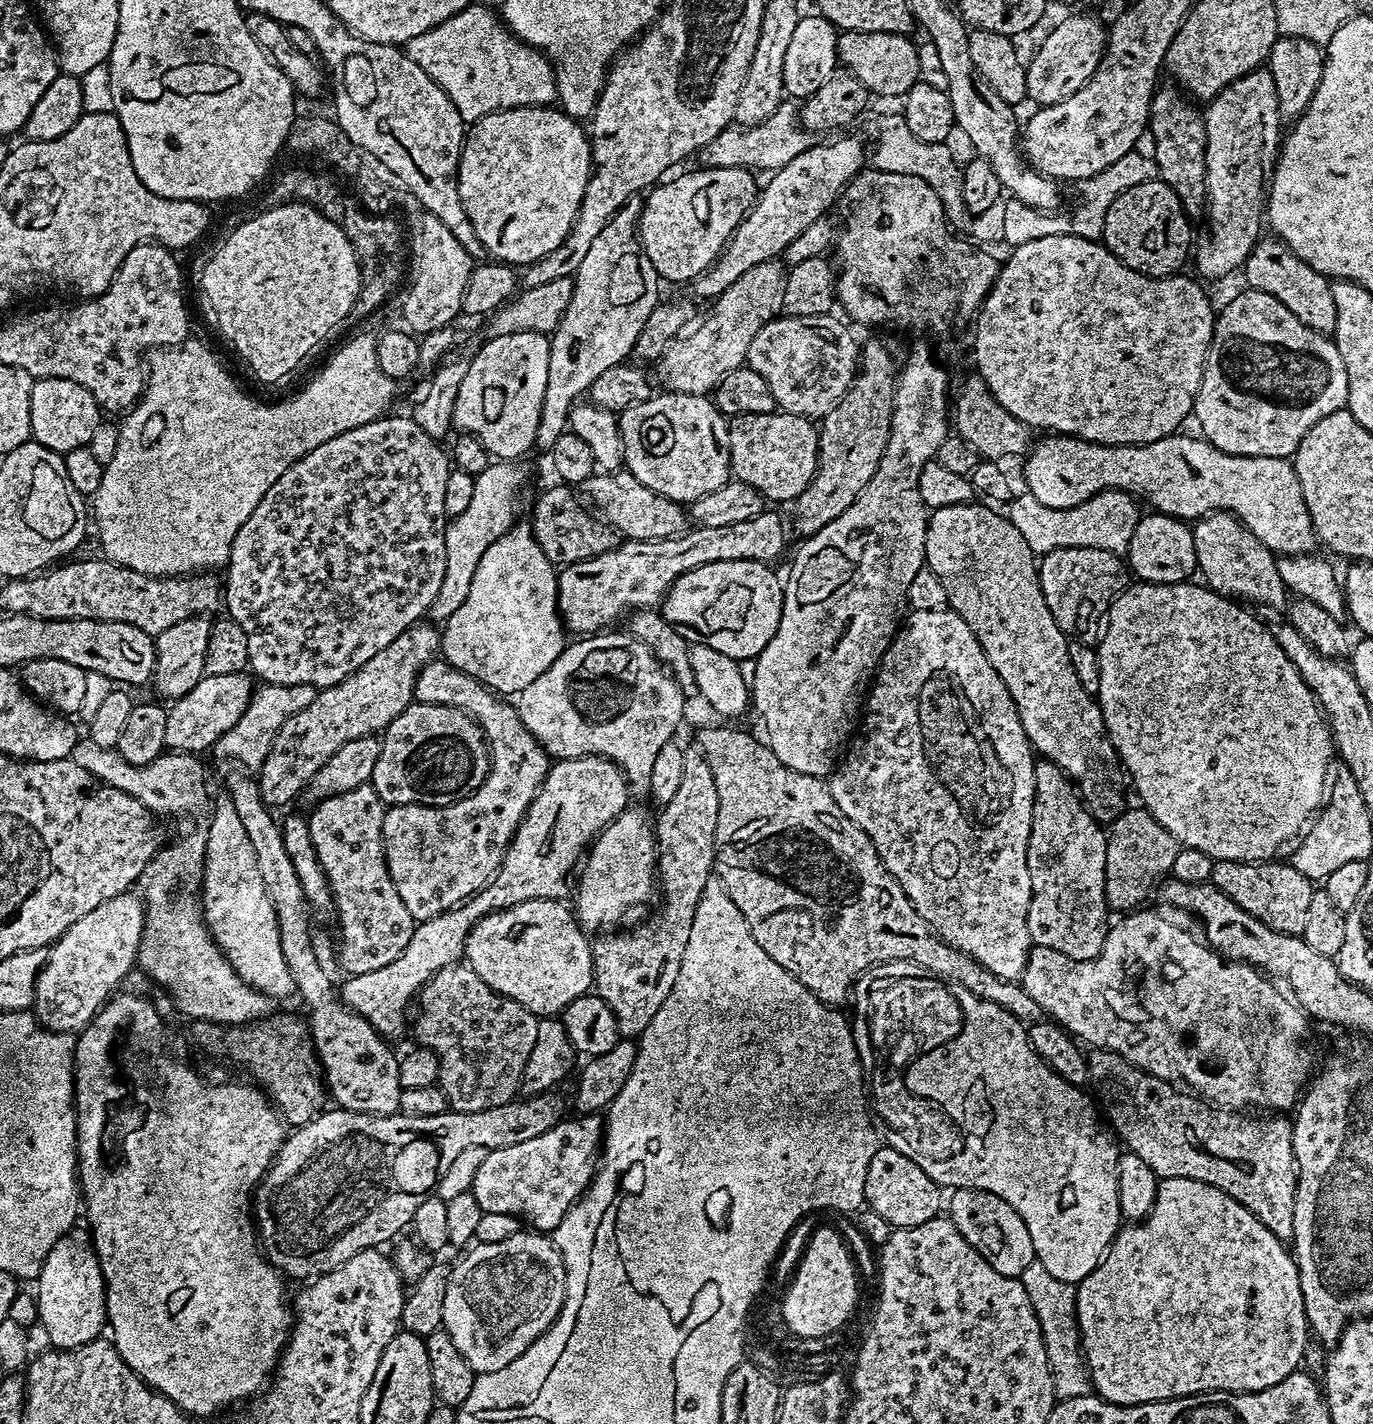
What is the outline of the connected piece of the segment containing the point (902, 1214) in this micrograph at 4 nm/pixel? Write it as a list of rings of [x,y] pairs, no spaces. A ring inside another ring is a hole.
[[[887,1146],[877,1147],[874,1158],[870,1158],[870,1166],[866,1170],[866,1186],[864,1187],[864,1198],[867,1207],[882,1214],[886,1222],[893,1229],[913,1228],[922,1226],[922,1222],[930,1222],[937,1219],[942,1212],[942,1196],[940,1200],[941,1185],[936,1184],[906,1154]]]

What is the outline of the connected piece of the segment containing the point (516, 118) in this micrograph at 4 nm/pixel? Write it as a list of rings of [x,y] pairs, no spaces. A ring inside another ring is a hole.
[[[545,106],[502,109],[483,116],[467,129],[464,148],[460,152],[460,170],[456,185],[462,198],[462,206],[474,226],[474,234],[478,234],[485,253],[493,261],[513,266],[527,266],[536,260],[541,260],[546,254],[550,254],[550,250],[556,250],[567,238],[570,226],[576,217],[576,211],[580,208],[582,194],[592,170],[592,146],[589,137],[586,135],[585,129],[583,132],[576,124],[579,123],[576,123],[573,117],[565,116],[559,107]]]

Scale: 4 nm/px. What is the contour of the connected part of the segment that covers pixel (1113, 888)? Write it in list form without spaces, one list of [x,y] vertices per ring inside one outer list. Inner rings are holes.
[[[1146,810],[1141,811],[1137,824],[1114,825],[1112,832],[1110,828],[1110,836],[1106,850],[1104,893],[1108,898],[1108,907],[1113,913],[1127,914],[1139,909],[1143,905],[1140,903],[1151,892],[1153,895],[1158,881],[1171,873],[1178,845],[1175,838]],[[1123,836],[1133,836],[1133,840],[1123,840]]]

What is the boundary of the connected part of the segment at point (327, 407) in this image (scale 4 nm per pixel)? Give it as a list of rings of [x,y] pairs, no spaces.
[[[356,336],[348,340],[332,356],[332,364],[324,368],[304,389],[300,396],[293,398],[289,404],[259,404],[251,400],[238,385],[232,381],[232,376],[220,365],[220,360],[204,344],[199,344],[195,338],[189,338],[183,344],[175,346],[164,346],[151,353],[152,361],[146,364],[146,383],[144,391],[140,393],[139,400],[127,409],[126,415],[119,421],[120,437],[118,438],[118,454],[108,464],[104,465],[104,477],[102,486],[98,486],[94,497],[96,512],[94,508],[94,524],[100,527],[100,544],[104,547],[103,555],[111,560],[113,564],[120,564],[135,572],[146,573],[148,576],[186,576],[197,570],[216,570],[219,566],[227,565],[228,549],[232,547],[234,534],[250,518],[254,506],[270,490],[274,482],[278,482],[280,475],[289,468],[296,460],[304,457],[305,452],[322,446],[322,442],[330,442],[338,434],[346,430],[354,430],[358,426],[368,424],[372,420],[379,420],[381,416],[389,411],[388,403],[396,396],[397,381],[389,380],[386,374],[382,374],[380,363],[376,357],[377,337]]]

